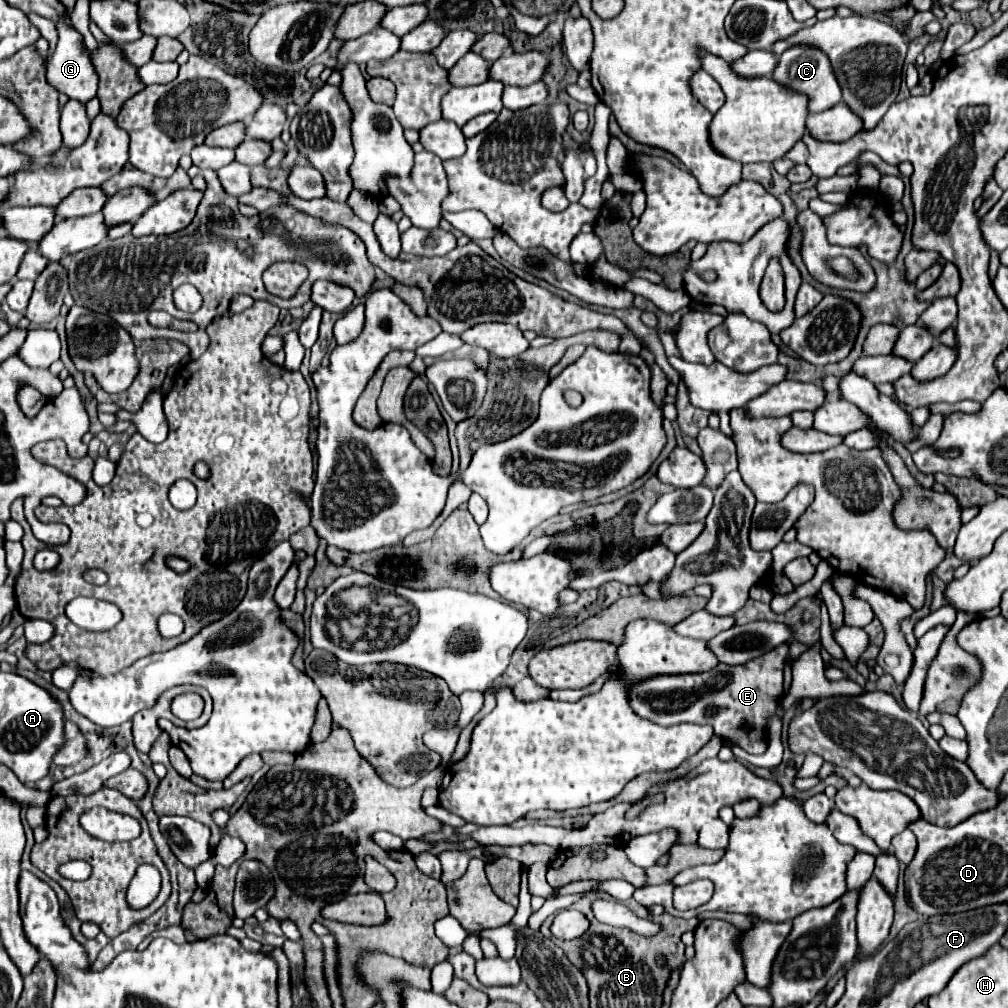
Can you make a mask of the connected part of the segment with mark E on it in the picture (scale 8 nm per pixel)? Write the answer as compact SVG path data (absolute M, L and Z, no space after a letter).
M792 641L750 659L744 665L718 663L712 671L680 677L654 677L636 685L630 693L632 709L658 725L676 725L680 721L708 723L724 741L742 747L746 753L762 755L766 751L766 719L776 711L776 699L782 693L782 669Z

